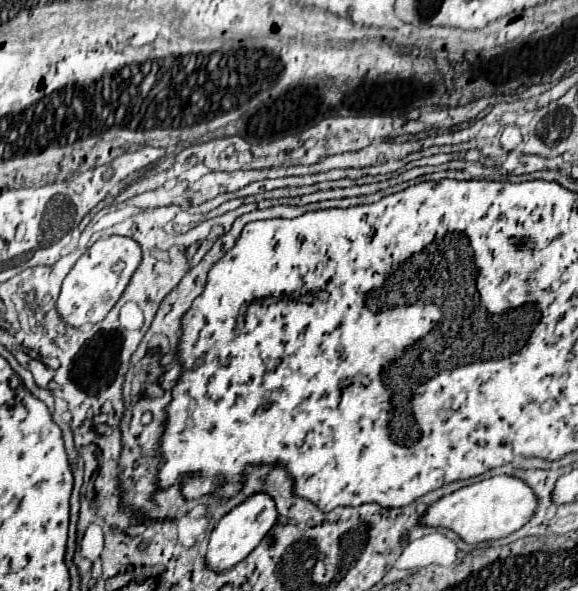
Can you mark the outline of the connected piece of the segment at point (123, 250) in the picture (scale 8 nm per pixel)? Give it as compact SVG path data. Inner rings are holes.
M124 236L100 238L94 246L90 246L80 256L80 260L64 278L62 292L56 302L56 310L62 316L62 320L72 328L80 328L88 322L96 324L104 320L106 314L114 308L114 304L120 300L124 288L128 286L134 270L140 264L140 258L142 258L140 246L132 238L124 238Z

